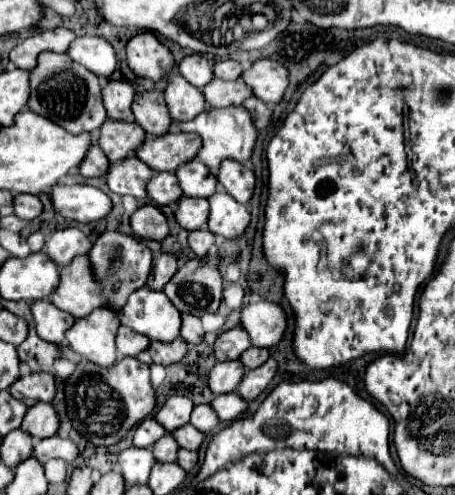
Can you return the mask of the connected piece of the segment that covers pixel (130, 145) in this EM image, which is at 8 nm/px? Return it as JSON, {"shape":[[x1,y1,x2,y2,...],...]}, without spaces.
{"shape":[[106,121,102,125,102,133,98,145,106,153,106,157,116,163,136,153,136,149,144,143,146,133,138,123,124,121]]}

